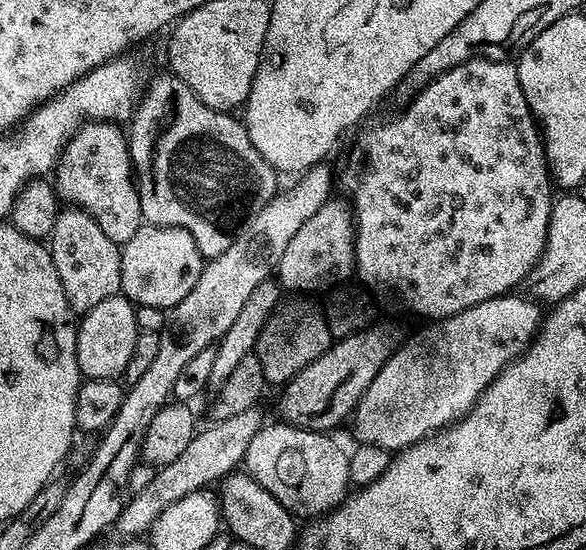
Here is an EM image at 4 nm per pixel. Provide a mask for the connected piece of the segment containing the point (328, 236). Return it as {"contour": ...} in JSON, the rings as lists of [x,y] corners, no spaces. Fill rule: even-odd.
{"contour":[[[330,199],[295,231],[291,243],[287,243],[287,251],[279,259],[275,270],[276,280],[282,290],[297,293],[302,289],[305,293],[313,293],[316,289],[328,290],[338,283],[345,283],[355,273],[355,251],[353,250],[352,208],[344,200]],[[342,201],[342,202],[341,202]],[[337,281],[337,282],[336,282]],[[329,285],[329,286],[328,286]]]}

